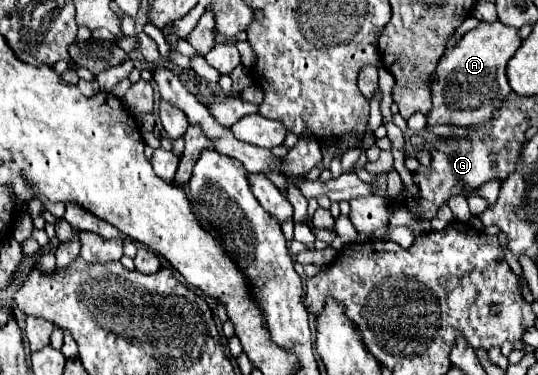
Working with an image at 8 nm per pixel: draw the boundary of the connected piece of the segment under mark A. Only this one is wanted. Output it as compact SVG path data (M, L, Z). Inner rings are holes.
M500 20L496 22L478 22L478 26L462 36L462 40L446 52L436 66L436 80L432 84L432 110L428 112L428 124L456 124L472 126L486 124L494 110L512 94L508 84L506 66L512 54L522 44L514 26L506 26Z

